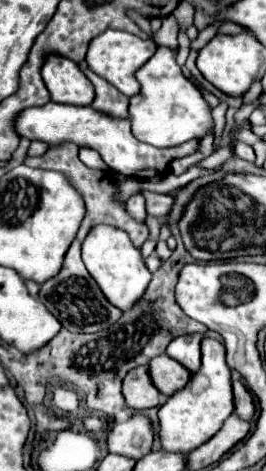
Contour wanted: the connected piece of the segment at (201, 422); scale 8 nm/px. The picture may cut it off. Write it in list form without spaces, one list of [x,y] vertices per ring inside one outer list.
[[[205,337],[201,341],[201,367],[191,375],[191,381],[177,393],[173,393],[165,405],[159,409],[161,423],[161,445],[171,453],[191,453],[205,441],[209,441],[223,425],[223,421],[235,411],[233,389],[231,389],[231,371],[225,363],[225,347],[217,339]]]

